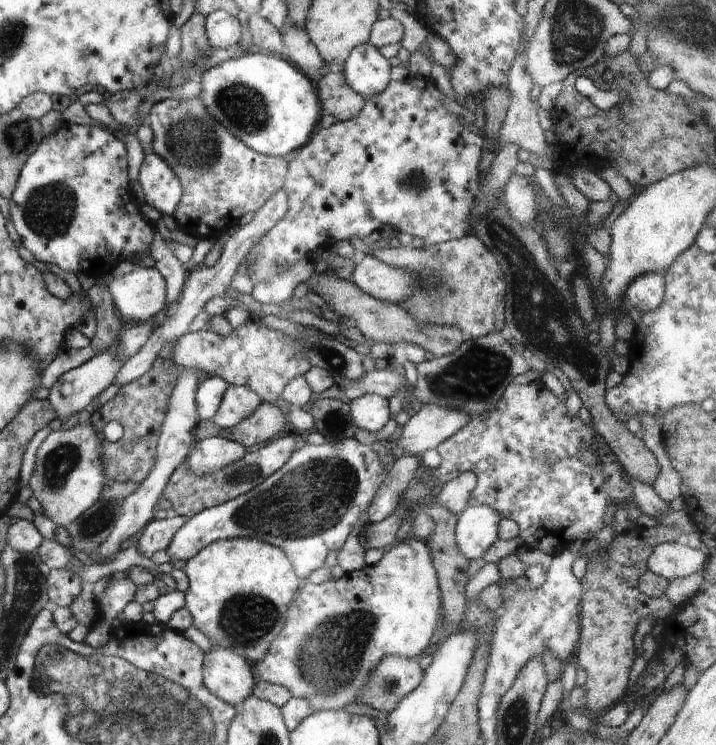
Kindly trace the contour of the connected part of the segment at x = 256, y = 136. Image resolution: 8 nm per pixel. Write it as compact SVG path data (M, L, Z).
M246 52L238 58L225 60L206 71L200 81L203 84L200 98L211 116L220 121L238 140L248 145L248 148L263 155L289 158L310 142L324 115L316 84L288 60L271 53Z

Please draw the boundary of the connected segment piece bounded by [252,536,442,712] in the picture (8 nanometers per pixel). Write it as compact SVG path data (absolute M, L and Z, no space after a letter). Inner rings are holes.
M414 536L387 548L375 565L345 572L338 579L331 577L322 584L304 582L292 600L287 619L272 641L262 660L252 664L258 681L284 686L292 697L309 702L313 712L343 709L356 702L360 688L368 682L384 657L420 658L429 644L436 640L441 612L441 592L433 565L431 548Z

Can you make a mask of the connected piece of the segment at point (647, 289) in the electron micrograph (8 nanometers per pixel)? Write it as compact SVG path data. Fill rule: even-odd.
M648 273L632 281L625 290L631 306L643 314L655 311L665 295L664 273Z

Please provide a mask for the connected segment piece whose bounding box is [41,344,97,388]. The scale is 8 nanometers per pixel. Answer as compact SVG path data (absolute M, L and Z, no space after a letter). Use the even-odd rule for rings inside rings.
M63 344L62 349L56 353L52 362L43 370L41 386L50 388L65 372L87 363L96 353L92 345L74 350L72 347Z

